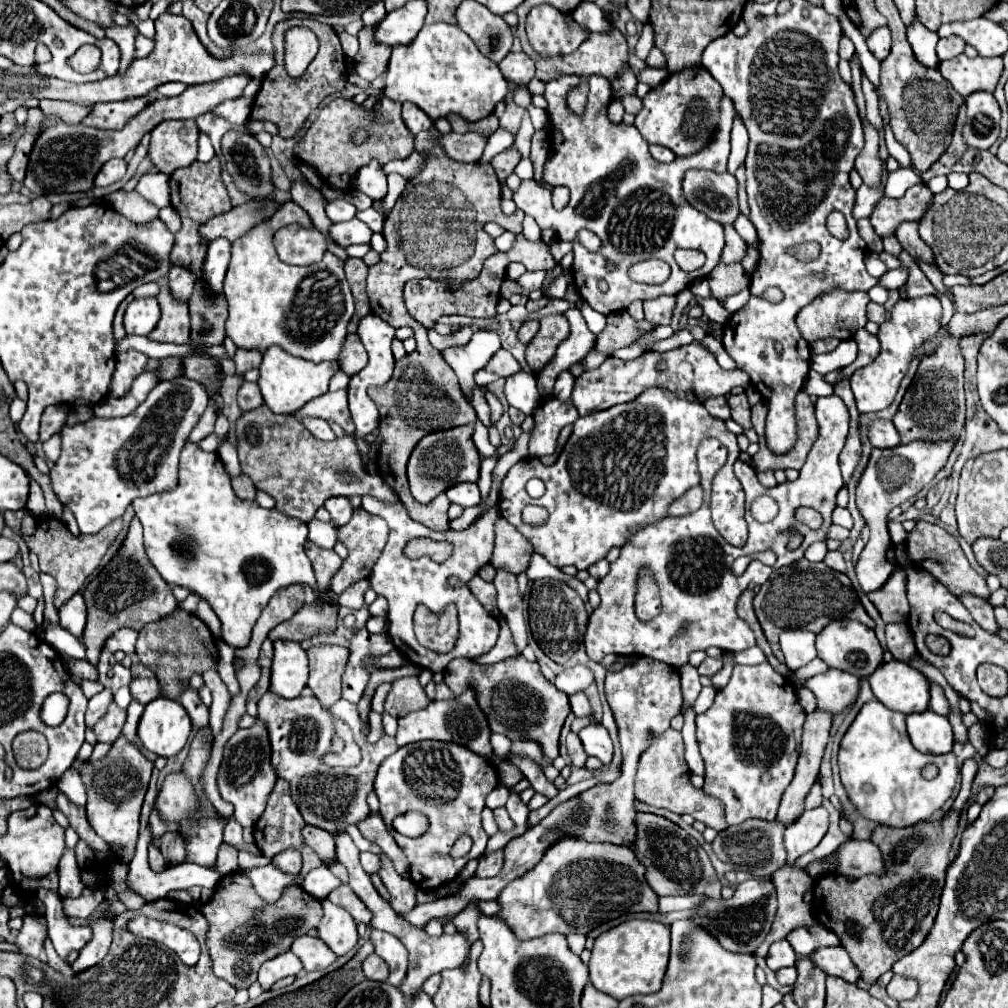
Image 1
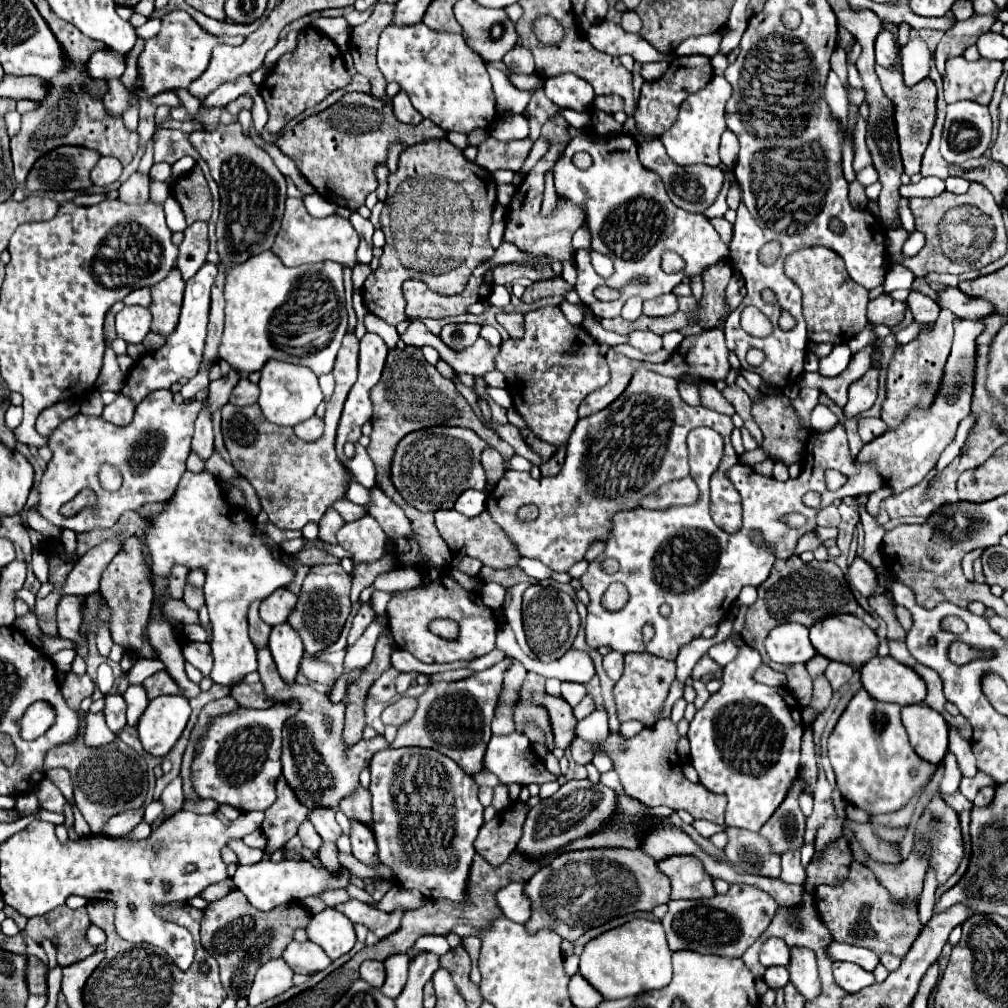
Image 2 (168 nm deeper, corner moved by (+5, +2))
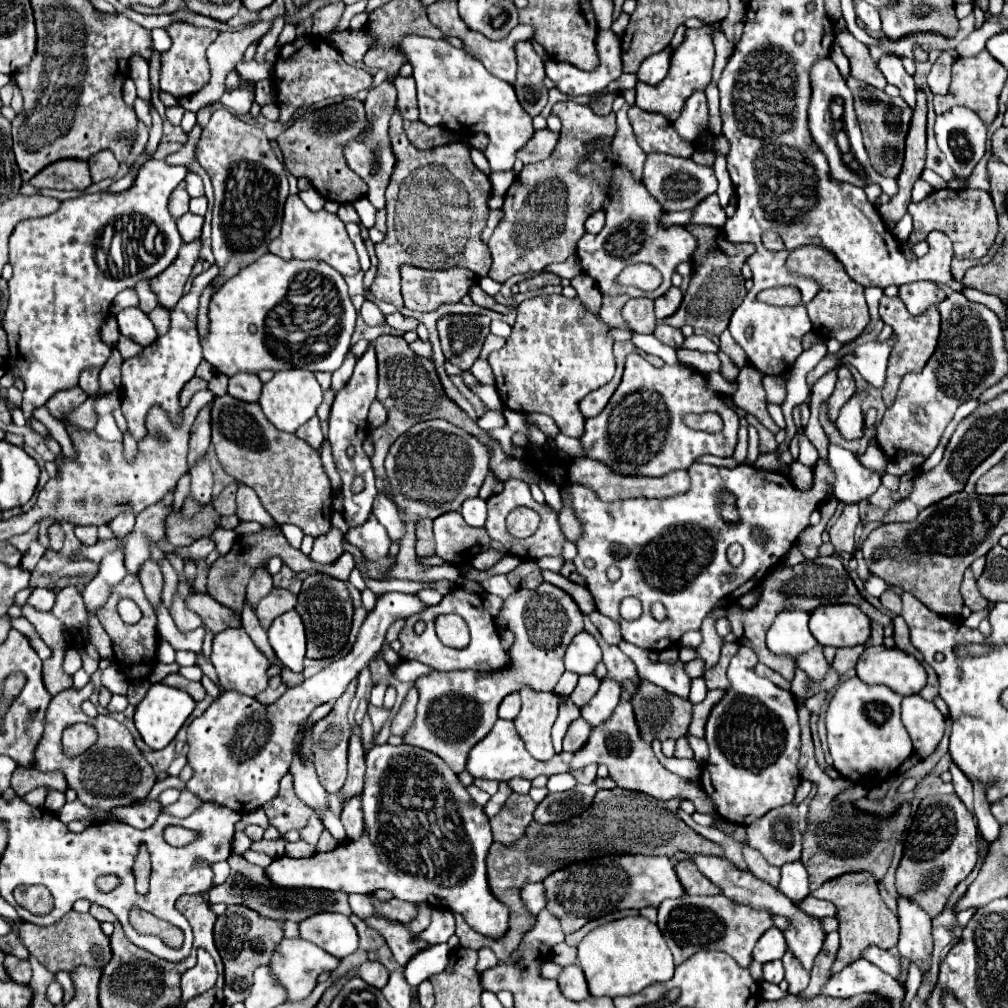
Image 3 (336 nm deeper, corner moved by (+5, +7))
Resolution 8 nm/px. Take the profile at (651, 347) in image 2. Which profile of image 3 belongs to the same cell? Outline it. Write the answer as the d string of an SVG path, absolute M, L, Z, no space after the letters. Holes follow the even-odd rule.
M660 324L660 326L654 330L654 336L656 336L660 342L664 342L664 344L668 344L668 346L672 346L672 348L680 348L682 342L684 342L682 332L676 330L676 328L672 328L672 326L666 326L666 324Z

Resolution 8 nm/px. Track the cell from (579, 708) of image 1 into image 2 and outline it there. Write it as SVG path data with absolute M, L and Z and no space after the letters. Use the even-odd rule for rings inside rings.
M562 683L562 697L564 697L572 707L576 707L576 705L584 699L584 695L586 695L584 685L580 685L580 683Z

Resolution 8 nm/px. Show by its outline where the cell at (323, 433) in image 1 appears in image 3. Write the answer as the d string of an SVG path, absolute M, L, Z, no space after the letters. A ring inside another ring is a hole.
M318 416L310 418L300 430L296 430L296 436L302 438L304 442L308 442L314 450L320 450L322 442L324 442L324 434L322 434L322 428L320 428L320 420L318 420Z

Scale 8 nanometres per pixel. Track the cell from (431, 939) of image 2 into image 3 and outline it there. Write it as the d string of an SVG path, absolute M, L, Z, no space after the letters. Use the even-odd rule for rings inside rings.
M434 944L432 948L416 954L414 960L408 962L408 968L404 968L408 984L416 988L430 976L440 974L448 966L448 956L450 956L448 944Z

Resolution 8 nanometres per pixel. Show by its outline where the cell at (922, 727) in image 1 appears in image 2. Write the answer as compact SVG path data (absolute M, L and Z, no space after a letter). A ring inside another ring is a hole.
M924 703L902 707L902 723L908 731L914 751L930 761L940 763L948 749L948 725L944 717Z

